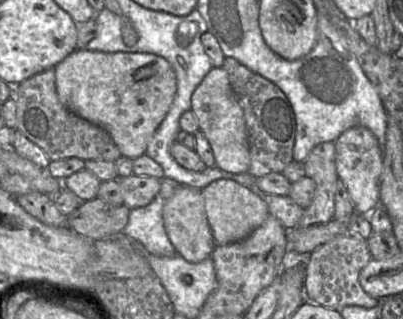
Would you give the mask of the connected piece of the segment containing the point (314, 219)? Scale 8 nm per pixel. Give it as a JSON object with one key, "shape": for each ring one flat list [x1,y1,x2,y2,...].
{"shape":[[335,141,323,142,312,149,304,161,306,177,313,179,316,190,311,204,304,209,298,227,326,224,334,218,335,192,339,179,335,162]]}

